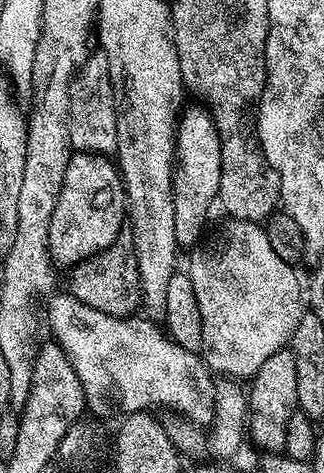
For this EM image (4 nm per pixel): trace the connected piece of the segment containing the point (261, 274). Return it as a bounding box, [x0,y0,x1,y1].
[185,220,305,380]

